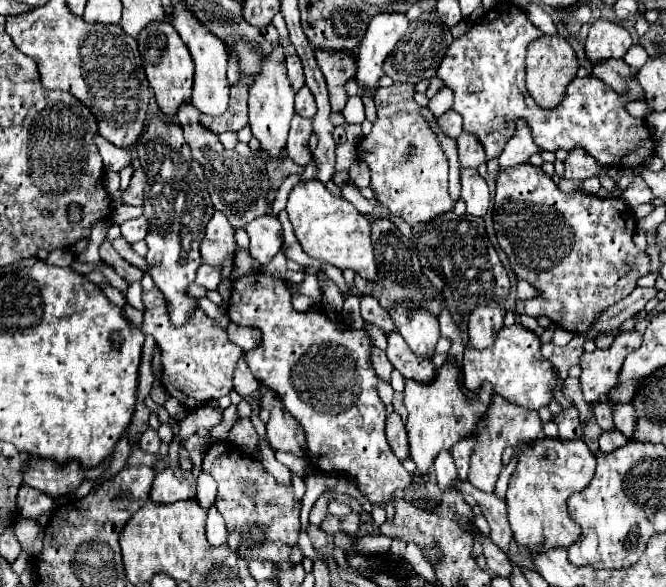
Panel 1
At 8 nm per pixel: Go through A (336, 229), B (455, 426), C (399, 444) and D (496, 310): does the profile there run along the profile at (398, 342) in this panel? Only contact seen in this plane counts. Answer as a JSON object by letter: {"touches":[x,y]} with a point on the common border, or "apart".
{"A":"apart","B":{"touches":[419,380]},"C":"apart","D":"apart"}

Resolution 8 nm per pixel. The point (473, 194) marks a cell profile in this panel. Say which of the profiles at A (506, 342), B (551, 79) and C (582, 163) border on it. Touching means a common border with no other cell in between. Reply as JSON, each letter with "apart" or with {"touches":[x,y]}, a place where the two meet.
{"A":"apart","B":"apart","C":"apart"}

